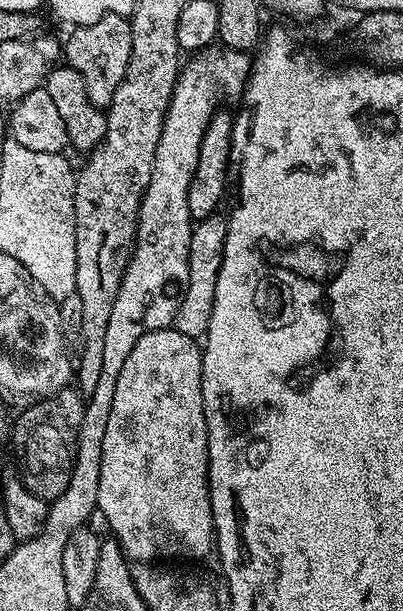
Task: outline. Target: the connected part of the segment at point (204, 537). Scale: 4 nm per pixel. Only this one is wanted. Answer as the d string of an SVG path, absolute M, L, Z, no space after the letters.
M168 329L168 330L165 330L165 331L154 331L154 332L153 332L153 333L145 333L145 337L141 337L141 341L137 341L137 345L133 345L133 353L129 353L129 357L128 357L128 358L127 358L127 359L126 359L126 361L125 361L125 366L124 366L124 367L123 367L123 368L122 368L122 369L121 369L121 373L120 373L120 374L119 374L119 376L118 376L118 377L117 377L117 387L116 387L116 392L115 392L115 394L114 394L114 398L113 398L113 409L111 409L111 410L110 410L110 416L109 416L109 425L107 425L107 426L106 426L106 430L105 430L105 439L104 439L104 441L103 441L103 442L102 442L102 446L101 446L101 477L100 477L100 488L99 488L99 490L98 490L98 494L97 494L97 501L98 501L98 503L99 503L99 504L98 504L98 510L99 510L99 511L100 511L100 512L101 512L101 513L105 513L105 517L106 517L106 518L107 518L107 525L108 525L108 528L109 528L109 531L110 531L110 534L111 534L111 535L112 535L112 536L113 536L113 537L114 537L114 539L115 539L115 540L116 540L116 541L117 541L117 542L119 542L119 547L120 547L120 548L121 548L121 549L122 549L122 551L123 551L123 554L124 554L124 555L126 555L126 556L127 556L127 558L128 558L128 560L131 560L131 561L138 561L138 562L140 562L140 563L150 563L150 564L154 564L154 563L155 563L155 562L156 562L156 561L163 561L163 560L159 560L159 559L203 559L203 558L205 558L205 557L206 557L206 555L207 555L207 554L209 554L209 553L210 553L210 551L211 551L211 554L212 554L212 551L213 551L213 540L214 540L214 537L215 537L215 522L214 522L214 521L213 521L213 513L212 513L212 512L211 512L211 490L210 490L210 489L208 489L208 488L207 488L207 426L206 426L206 425L205 425L205 409L204 409L204 408L203 408L203 398L202 398L202 397L201 397L201 373L202 373L202 372L203 372L203 352L202 352L202 350L201 350L201 347L200 347L200 344L199 344L199 343L198 343L198 342L196 342L196 340L195 340L195 339L194 339L194 338L191 338L191 337L189 337L189 336L186 336L186 335L185 335L185 334L183 334L183 333L181 333L181 332L179 332L179 331L177 331L177 330L176 330L176 329Z

